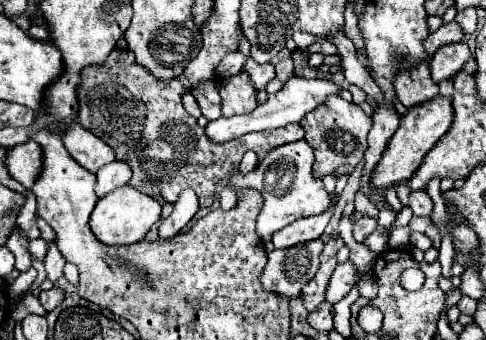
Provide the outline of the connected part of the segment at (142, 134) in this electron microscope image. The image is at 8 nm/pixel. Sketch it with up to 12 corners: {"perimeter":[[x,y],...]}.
{"perimeter":[[129,50],[83,70],[77,122],[171,204],[247,150],[301,140],[301,124],[213,144]]}

